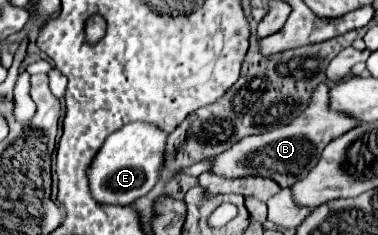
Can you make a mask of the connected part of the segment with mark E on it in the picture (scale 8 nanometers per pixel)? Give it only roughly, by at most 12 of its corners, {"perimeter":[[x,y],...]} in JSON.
{"perimeter":[[144,122],[110,134],[88,166],[100,204],[150,192],[166,134]]}

